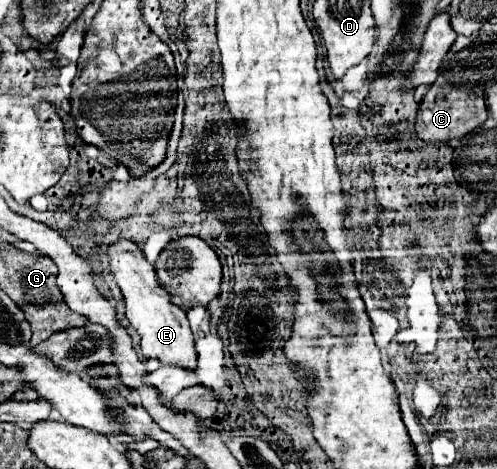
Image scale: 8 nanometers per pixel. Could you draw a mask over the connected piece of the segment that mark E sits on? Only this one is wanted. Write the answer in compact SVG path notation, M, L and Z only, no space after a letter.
M119 238L115 244L107 248L111 274L121 288L121 294L127 304L127 318L131 326L141 336L141 352L145 358L159 358L163 364L177 364L183 368L197 366L197 352L195 352L195 336L189 328L187 312L171 302L167 290L157 282L155 266L145 258L143 250L127 240Z

